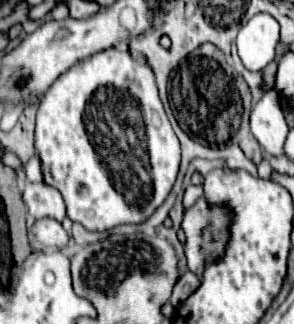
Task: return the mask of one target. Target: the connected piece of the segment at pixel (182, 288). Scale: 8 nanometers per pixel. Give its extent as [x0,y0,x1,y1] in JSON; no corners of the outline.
[170,271,200,308]

